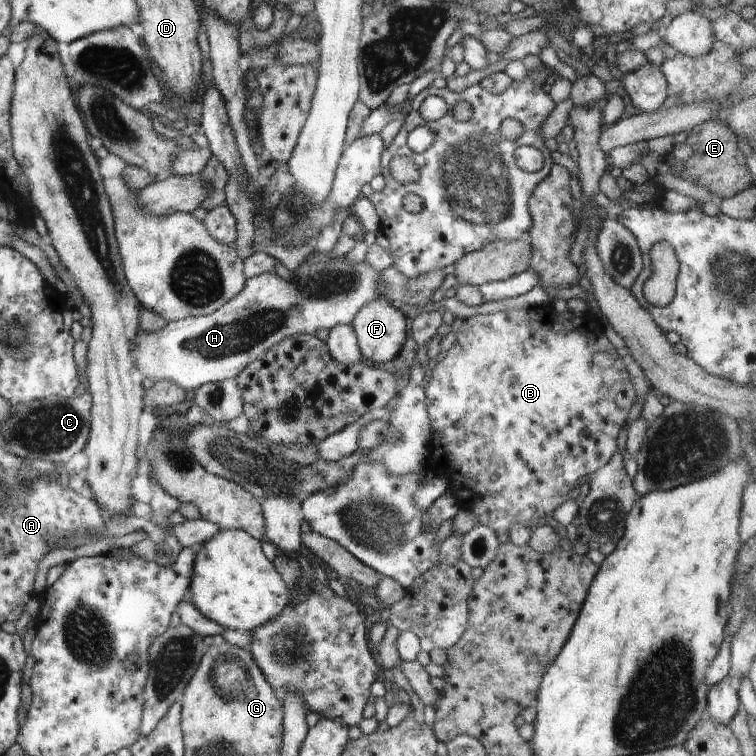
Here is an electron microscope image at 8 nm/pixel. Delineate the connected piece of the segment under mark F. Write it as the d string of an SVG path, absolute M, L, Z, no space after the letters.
M385 297L368 302L353 318L352 330L356 334L361 357L374 365L390 362L400 353L406 339L406 320L399 307L390 303Z

